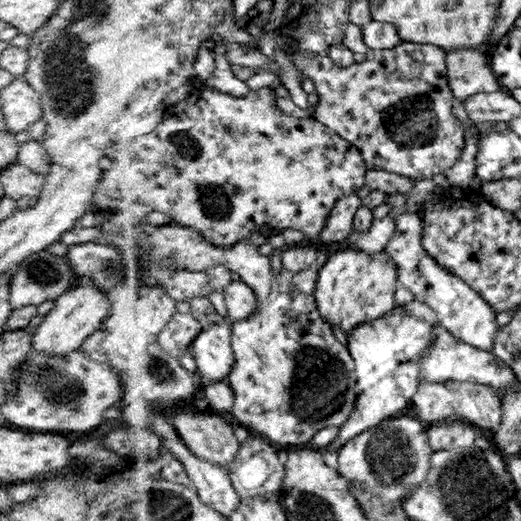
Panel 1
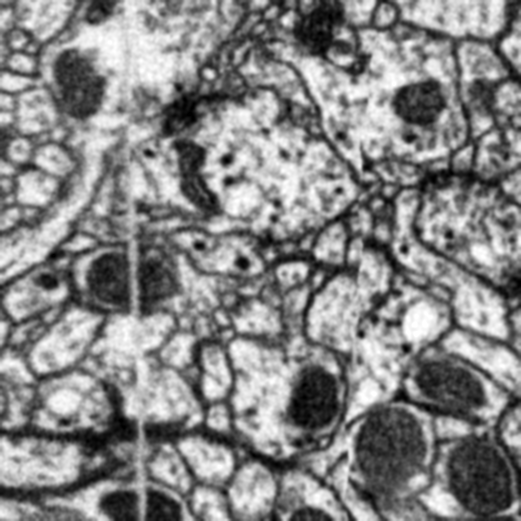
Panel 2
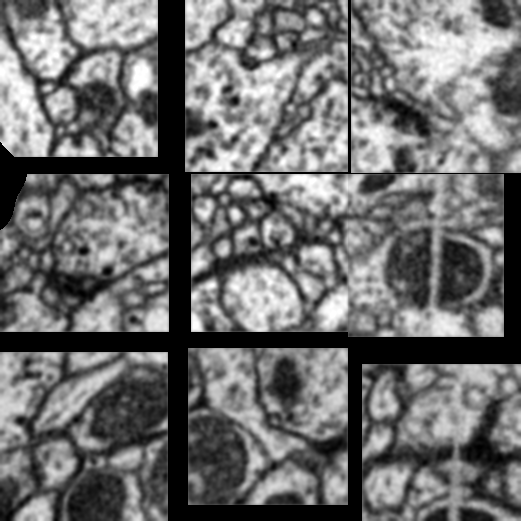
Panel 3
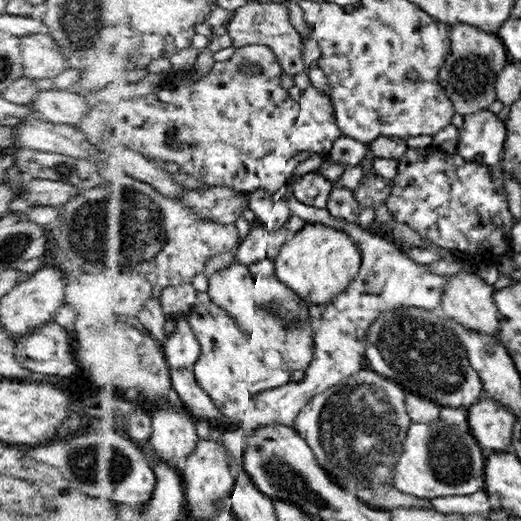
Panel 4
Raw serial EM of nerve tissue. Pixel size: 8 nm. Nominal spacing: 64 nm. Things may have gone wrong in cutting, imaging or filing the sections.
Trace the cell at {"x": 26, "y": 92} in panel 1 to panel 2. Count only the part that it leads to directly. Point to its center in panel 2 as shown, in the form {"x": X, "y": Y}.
{"x": 38, "y": 113}

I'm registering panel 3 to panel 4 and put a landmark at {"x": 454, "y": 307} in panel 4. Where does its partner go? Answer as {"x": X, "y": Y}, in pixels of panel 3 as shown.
{"x": 104, "y": 357}

